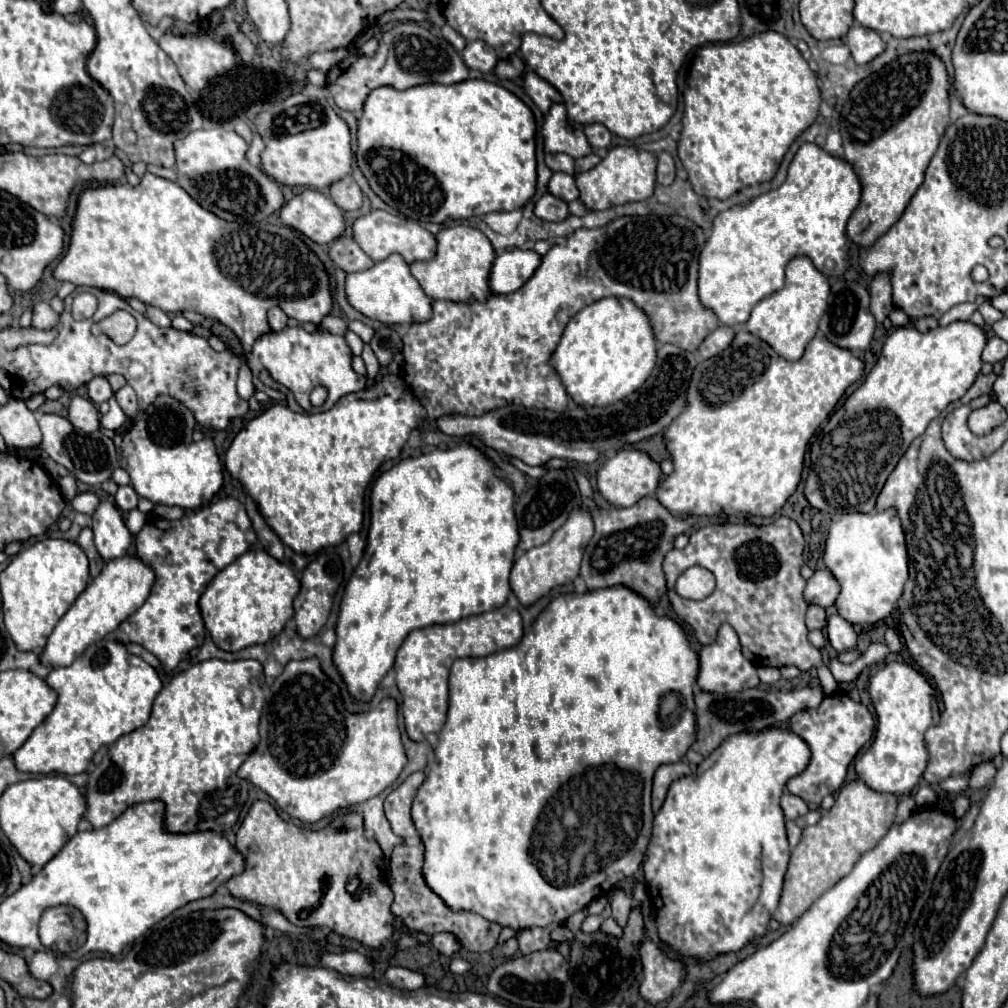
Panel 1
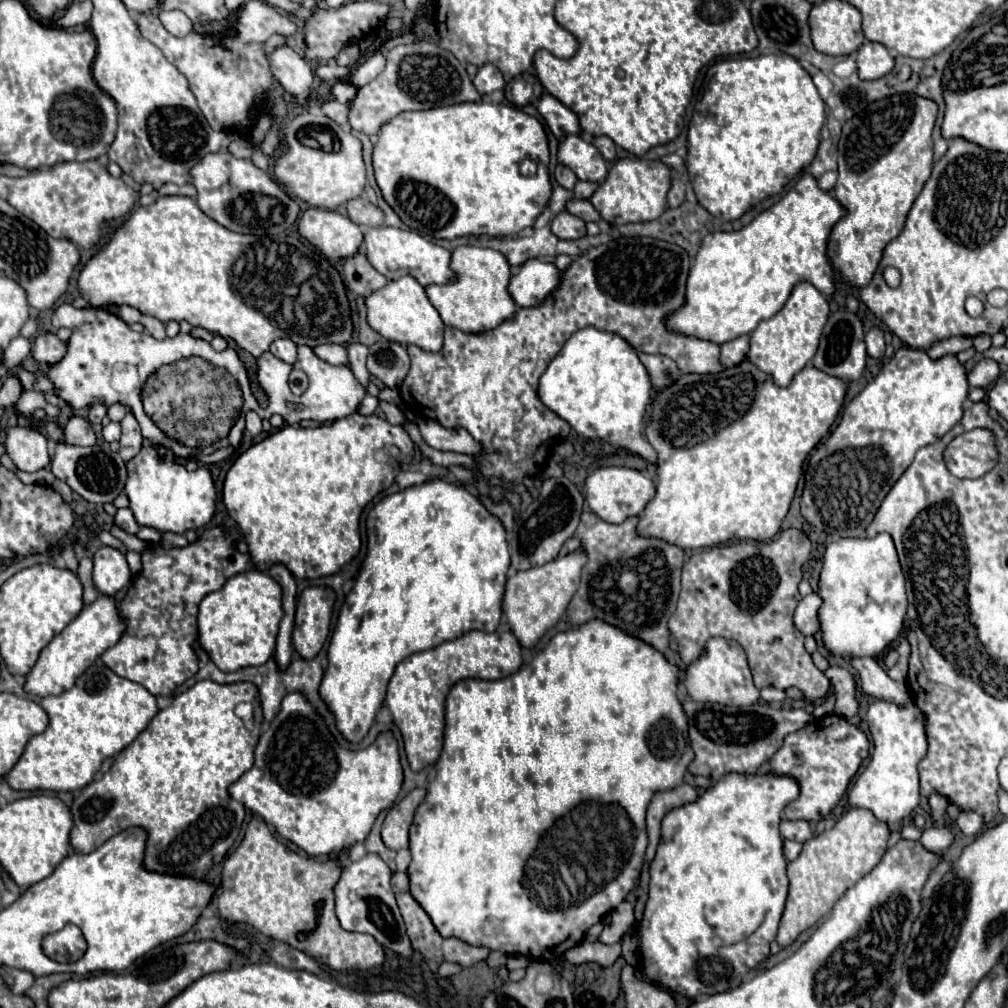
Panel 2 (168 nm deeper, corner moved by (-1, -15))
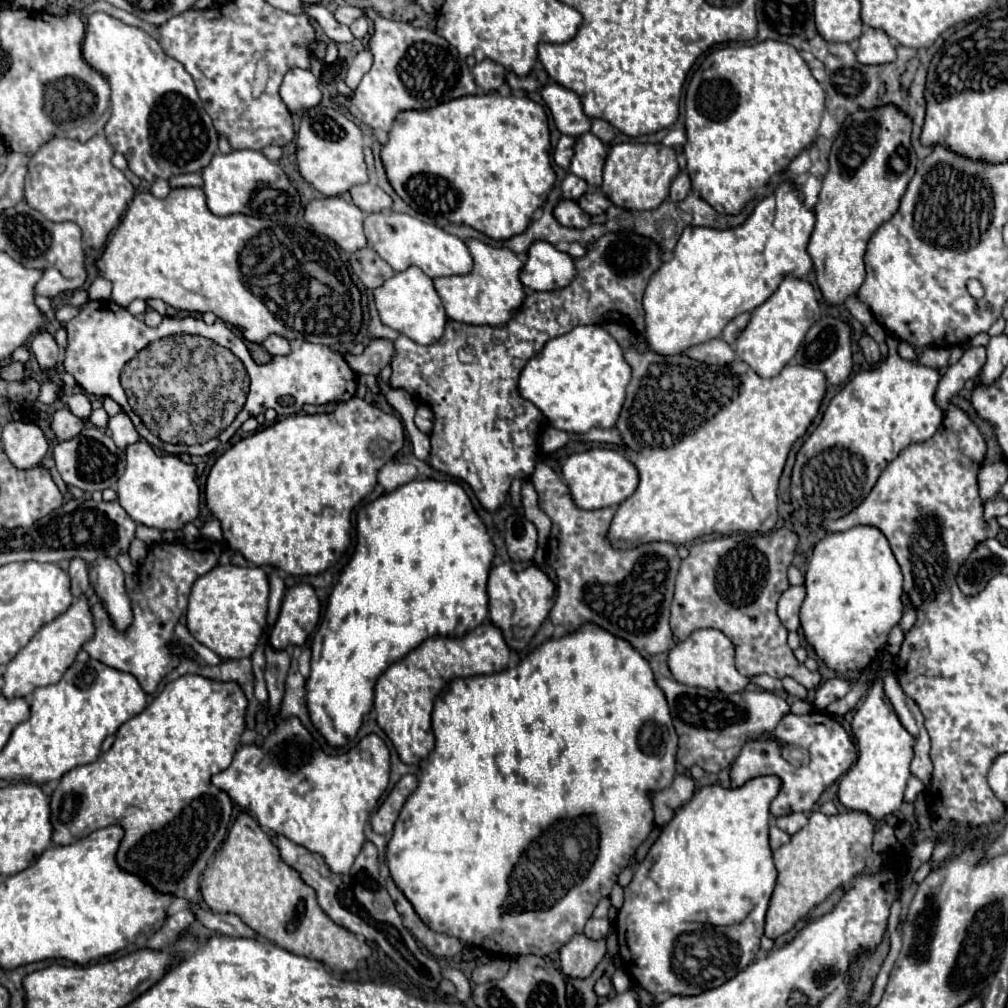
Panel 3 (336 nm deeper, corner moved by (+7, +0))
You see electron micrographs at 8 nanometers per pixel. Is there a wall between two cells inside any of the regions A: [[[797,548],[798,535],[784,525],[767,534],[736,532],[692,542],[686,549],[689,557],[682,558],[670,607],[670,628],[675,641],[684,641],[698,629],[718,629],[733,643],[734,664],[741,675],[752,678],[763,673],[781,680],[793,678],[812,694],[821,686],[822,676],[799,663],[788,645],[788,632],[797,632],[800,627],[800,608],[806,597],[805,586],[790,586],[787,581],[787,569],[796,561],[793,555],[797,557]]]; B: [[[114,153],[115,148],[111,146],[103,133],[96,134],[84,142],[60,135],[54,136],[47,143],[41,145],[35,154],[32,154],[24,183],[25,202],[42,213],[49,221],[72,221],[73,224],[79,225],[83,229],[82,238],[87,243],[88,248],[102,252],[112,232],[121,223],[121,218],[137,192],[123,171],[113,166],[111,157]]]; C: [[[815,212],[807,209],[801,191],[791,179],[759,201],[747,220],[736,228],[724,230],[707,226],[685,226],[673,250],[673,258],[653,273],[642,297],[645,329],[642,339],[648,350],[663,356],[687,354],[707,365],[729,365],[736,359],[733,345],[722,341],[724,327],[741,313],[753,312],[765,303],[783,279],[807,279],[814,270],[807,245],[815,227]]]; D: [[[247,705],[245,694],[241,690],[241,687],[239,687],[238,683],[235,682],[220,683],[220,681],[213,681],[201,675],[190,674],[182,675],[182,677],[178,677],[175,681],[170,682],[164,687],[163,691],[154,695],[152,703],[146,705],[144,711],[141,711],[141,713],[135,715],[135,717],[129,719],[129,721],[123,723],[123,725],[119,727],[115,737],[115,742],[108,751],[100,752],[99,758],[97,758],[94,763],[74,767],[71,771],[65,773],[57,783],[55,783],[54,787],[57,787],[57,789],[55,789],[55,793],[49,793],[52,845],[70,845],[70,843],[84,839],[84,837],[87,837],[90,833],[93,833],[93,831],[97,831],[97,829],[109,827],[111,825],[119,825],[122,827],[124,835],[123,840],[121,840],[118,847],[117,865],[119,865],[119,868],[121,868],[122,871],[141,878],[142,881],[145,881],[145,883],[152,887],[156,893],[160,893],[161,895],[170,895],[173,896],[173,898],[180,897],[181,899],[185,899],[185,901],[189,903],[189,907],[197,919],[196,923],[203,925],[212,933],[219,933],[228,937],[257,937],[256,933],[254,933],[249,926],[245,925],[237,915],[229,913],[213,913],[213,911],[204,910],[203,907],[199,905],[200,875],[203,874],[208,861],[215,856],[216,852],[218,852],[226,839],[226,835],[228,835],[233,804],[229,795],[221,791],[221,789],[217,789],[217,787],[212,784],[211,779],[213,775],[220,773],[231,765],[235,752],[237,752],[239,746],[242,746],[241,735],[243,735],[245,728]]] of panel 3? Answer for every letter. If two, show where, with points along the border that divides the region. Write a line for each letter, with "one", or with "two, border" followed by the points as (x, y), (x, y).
A: two, border (789, 585), (780, 595), (775, 609), (778, 619), (787, 632)
B: one
C: two, border (720, 337), (694, 344), (686, 353)
D: one

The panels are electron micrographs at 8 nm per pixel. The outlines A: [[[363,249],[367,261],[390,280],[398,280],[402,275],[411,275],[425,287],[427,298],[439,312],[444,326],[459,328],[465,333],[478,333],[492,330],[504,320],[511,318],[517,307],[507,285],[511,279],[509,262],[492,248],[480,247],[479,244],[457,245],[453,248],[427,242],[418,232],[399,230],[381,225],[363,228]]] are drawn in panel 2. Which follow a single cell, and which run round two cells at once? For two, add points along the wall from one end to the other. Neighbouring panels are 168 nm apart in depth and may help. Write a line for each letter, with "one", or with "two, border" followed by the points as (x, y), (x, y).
A: two, border (451, 248), (449, 261), (451, 277), (444, 283), (430, 283), (425, 287)

